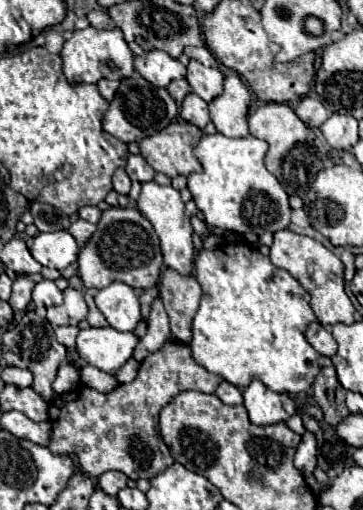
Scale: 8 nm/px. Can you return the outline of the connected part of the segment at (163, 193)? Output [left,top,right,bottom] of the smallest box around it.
[138,182,194,274]

